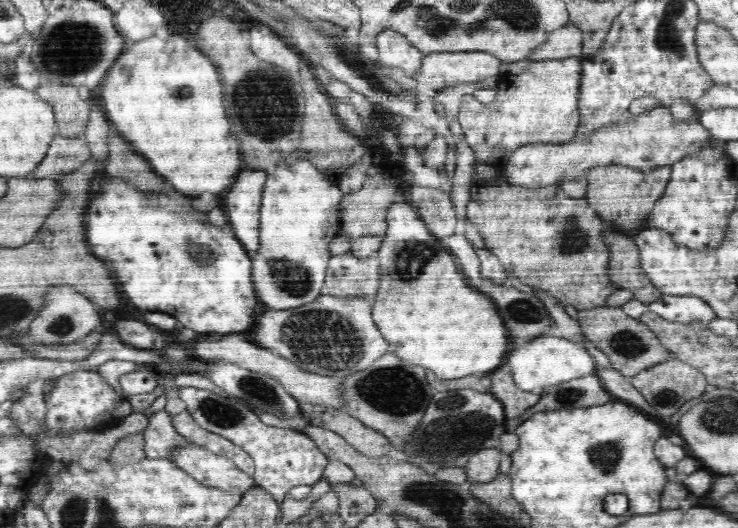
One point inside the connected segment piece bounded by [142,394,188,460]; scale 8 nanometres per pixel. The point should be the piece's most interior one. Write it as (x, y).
(160, 436)

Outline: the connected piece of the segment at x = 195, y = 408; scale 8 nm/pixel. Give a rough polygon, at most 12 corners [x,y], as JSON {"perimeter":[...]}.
{"perimeter":[[180,388],[192,418],[253,458],[256,486],[308,498],[328,459],[236,397]]}

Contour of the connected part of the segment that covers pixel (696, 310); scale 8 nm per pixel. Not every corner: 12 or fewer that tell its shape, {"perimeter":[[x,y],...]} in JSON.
{"perimeter":[[663,294],[649,310],[678,323],[718,319],[696,296]]}

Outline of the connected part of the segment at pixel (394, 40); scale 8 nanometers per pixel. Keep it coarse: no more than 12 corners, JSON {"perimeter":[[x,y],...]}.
{"perimeter":[[394,29],[376,36],[378,65],[412,76],[423,54]]}

